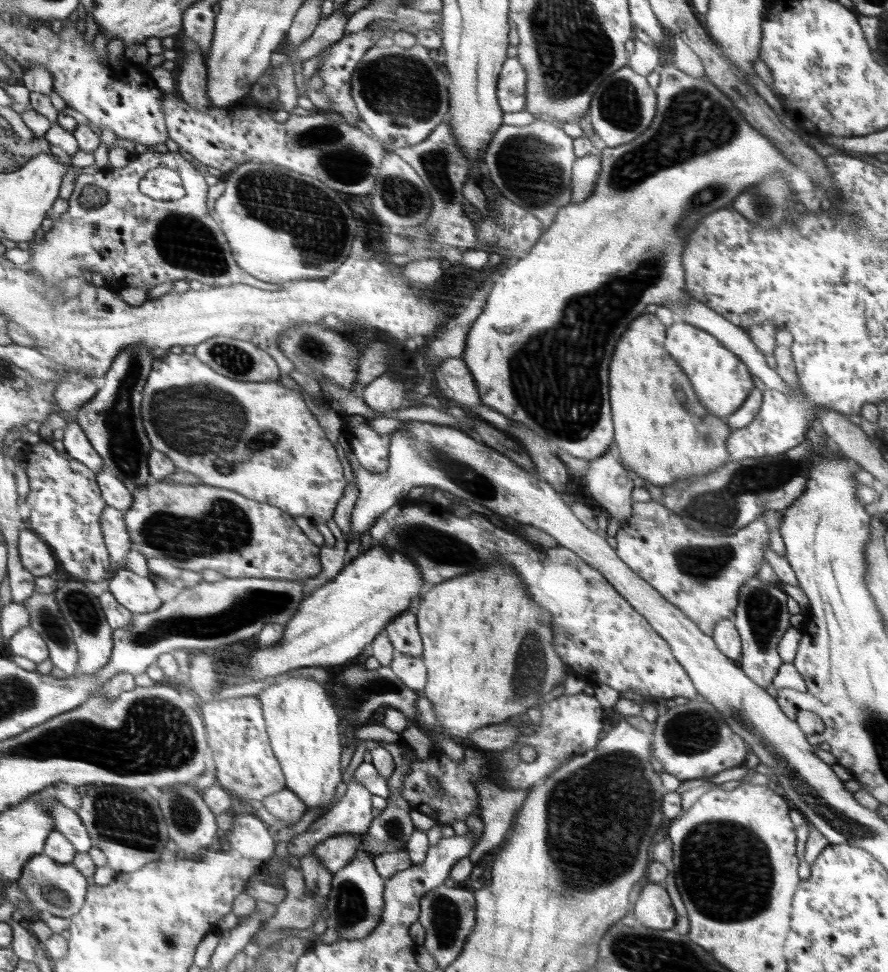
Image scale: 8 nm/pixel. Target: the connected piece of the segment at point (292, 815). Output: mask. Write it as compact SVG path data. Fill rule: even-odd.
M284 788L280 793L274 793L264 801L264 808L285 824L296 824L307 811L305 802L300 800L290 788Z

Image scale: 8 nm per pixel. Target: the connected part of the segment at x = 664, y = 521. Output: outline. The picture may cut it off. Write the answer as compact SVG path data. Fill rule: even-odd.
M650 500L633 503L629 523L624 527L620 527L620 530L618 530L618 533L616 534L615 538L618 541L616 552L629 567L634 571L637 571L646 582L649 582L650 586L653 586L665 599L669 599L671 603L674 603L674 606L677 606L681 611L685 611L685 614L693 619L693 621L697 623L707 635L712 636L718 622L721 620L734 619L736 617L741 588L746 584L746 581L748 581L749 578L756 576L759 571L759 566L765 558L764 551L770 546L769 532L770 530L766 526L764 519L757 518L756 521L750 522L750 524L745 526L743 530L740 530L738 533L731 536L710 537L708 535L702 535L700 532L694 531L693 528L680 517L680 515L674 514L669 507L664 506L661 502Z

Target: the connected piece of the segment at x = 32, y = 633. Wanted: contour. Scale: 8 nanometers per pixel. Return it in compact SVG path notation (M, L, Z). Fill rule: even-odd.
M32 625L20 630L9 645L16 655L29 658L37 664L51 658L46 639Z

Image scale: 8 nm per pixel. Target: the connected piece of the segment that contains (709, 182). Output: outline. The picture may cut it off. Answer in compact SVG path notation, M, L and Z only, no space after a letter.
M673 64L659 67L659 85L655 88L657 93L656 120L649 129L627 142L614 148L606 147L601 152L601 169L595 182L594 190L582 204L564 206L557 213L556 220L542 233L540 240L528 252L520 254L516 264L507 268L502 276L493 284L489 292L485 310L474 321L466 337L466 346L461 356L473 373L478 389L480 389L483 405L493 408L514 423L520 423L548 443L554 444L574 456L590 462L602 455L610 448L616 434L612 430L612 414L608 404L608 364L612 352L616 350L618 338L622 338L625 330L646 312L648 304L687 304L689 290L685 287L685 265L682 253L685 244L699 222L715 210L726 208L738 198L746 189L757 184L758 181L774 175L782 175L785 181L792 184L793 163L781 153L780 147L772 143L768 135L758 131L750 125L748 119L741 114L740 109L720 88L705 78L696 78L694 75L680 71Z

